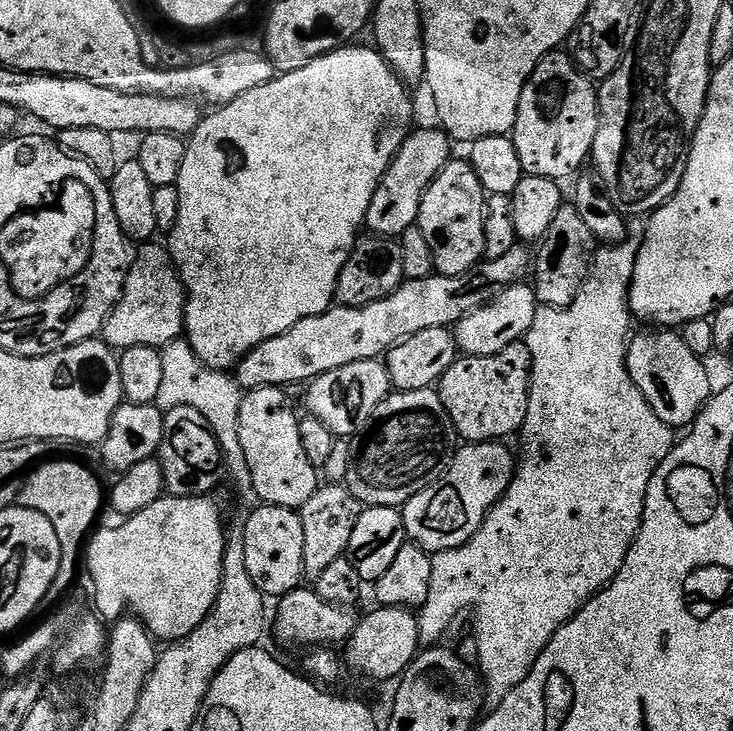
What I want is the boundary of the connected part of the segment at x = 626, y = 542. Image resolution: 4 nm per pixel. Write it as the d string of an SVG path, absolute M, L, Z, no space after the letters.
M600 246L595 249L594 252L594 263L588 269L588 277L584 280L582 290L578 290L578 294L574 298L574 302L570 302L570 306L565 308L545 308L543 306L537 307L536 313L534 314L534 322L530 326L528 335L526 337L526 343L530 350L530 358L532 359L532 384L528 388L528 413L524 419L524 426L522 429L522 437L524 436L524 460L522 456L522 463L516 469L516 475L512 477L510 486L506 490L506 494L501 500L494 505L491 512L485 516L482 526L476 533L474 533L470 539L467 540L462 546L458 546L454 550L446 550L445 552L437 552L432 556L432 573L430 574L430 594L426 598L426 602L422 607L418 609L418 630L420 631L420 643L424 646L436 646L441 643L440 640L444 636L444 631L452 624L452 619L459 614L463 608L469 608L472 611L472 624L476 627L476 656L480 659L478 663L478 671L482 677L483 687L486 689L486 696L489 701L499 702L503 700L504 693L508 692L515 686L515 684L521 684L528 675L530 670L534 666L534 662L540 657L540 651L544 649L550 642L550 638L554 633L562 627L562 625L568 623L581 608L584 607L584 603L591 596L595 596L601 588L611 582L613 577L616 576L616 571L622 566L624 556L628 553L628 547L636 541L636 535L640 529L640 520L644 517L644 499L646 498L646 490L648 489L648 483L650 478L658 470L658 466L664 459L667 458L672 452L674 447L674 429L671 428L666 422L662 422L662 418L658 418L658 414L654 414L654 410L650 410L650 406L646 402L646 398L642 398L642 390L638 390L638 386L634 386L634 382L630 378L628 373L628 367L626 366L626 358L628 357L628 341L630 339L630 331L628 327L634 324L634 317L628 307L628 287L632 285L632 278L627 267L619 268L616 263L620 260L620 248L616 246Z

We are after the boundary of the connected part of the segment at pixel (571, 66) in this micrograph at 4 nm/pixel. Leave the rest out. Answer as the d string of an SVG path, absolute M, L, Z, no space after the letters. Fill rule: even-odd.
M552 50L547 54L541 55L540 63L536 65L536 69L532 72L532 77L527 80L524 87L520 89L520 101L518 102L518 114L516 115L516 124L510 133L514 146L518 150L518 162L522 162L522 170L526 176L541 176L542 178L550 178L557 182L564 182L567 176L575 177L583 164L591 157L592 147L594 146L594 138L598 134L598 126L600 125L600 105L598 103L598 88L589 77L585 76L576 66L575 60L564 50Z

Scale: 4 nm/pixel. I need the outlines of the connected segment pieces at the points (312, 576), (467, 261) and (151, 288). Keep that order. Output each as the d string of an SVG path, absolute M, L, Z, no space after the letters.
M325 483L316 491L314 498L310 498L310 502L306 502L306 506L298 511L302 522L304 575L309 581L315 582L318 574L324 573L334 561L345 559L350 537L354 535L354 522L358 522L362 505L343 483Z
M464 158L449 160L434 178L420 203L417 225L430 246L436 272L441 276L461 276L485 259L482 210L485 190L472 165Z
M152 242L145 243L137 256L135 253L122 298L104 323L102 339L113 350L134 346L163 349L185 335L184 307L188 305L188 298L184 283L180 281L180 273L172 263L171 256L163 247L155 248L154 245Z

